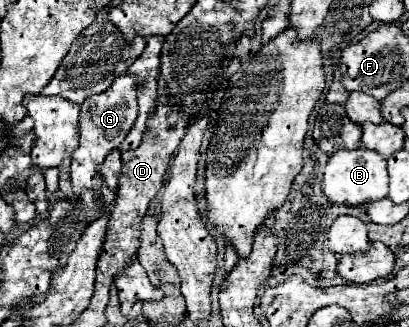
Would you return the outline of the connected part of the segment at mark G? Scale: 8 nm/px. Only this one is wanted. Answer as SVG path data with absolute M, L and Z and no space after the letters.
M121 74L117 80L113 80L113 84L105 92L97 94L97 96L89 96L89 100L85 100L81 104L81 116L79 116L81 138L79 138L77 150L71 156L71 184L77 192L81 188L93 188L95 192L99 192L101 182L95 178L97 166L105 160L109 150L121 146L121 142L125 140L125 136L129 134L129 130L133 128L133 124L137 120L139 104L137 104L135 86L137 86L135 76Z

